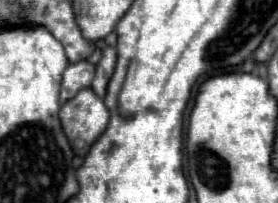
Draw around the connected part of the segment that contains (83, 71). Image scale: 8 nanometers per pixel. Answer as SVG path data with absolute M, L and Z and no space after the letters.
M80 60L76 64L70 64L66 70L64 70L64 76L62 76L62 88L60 88L60 102L68 102L72 100L82 88L88 88L92 78L94 78L94 72L96 72L96 66L88 60Z

